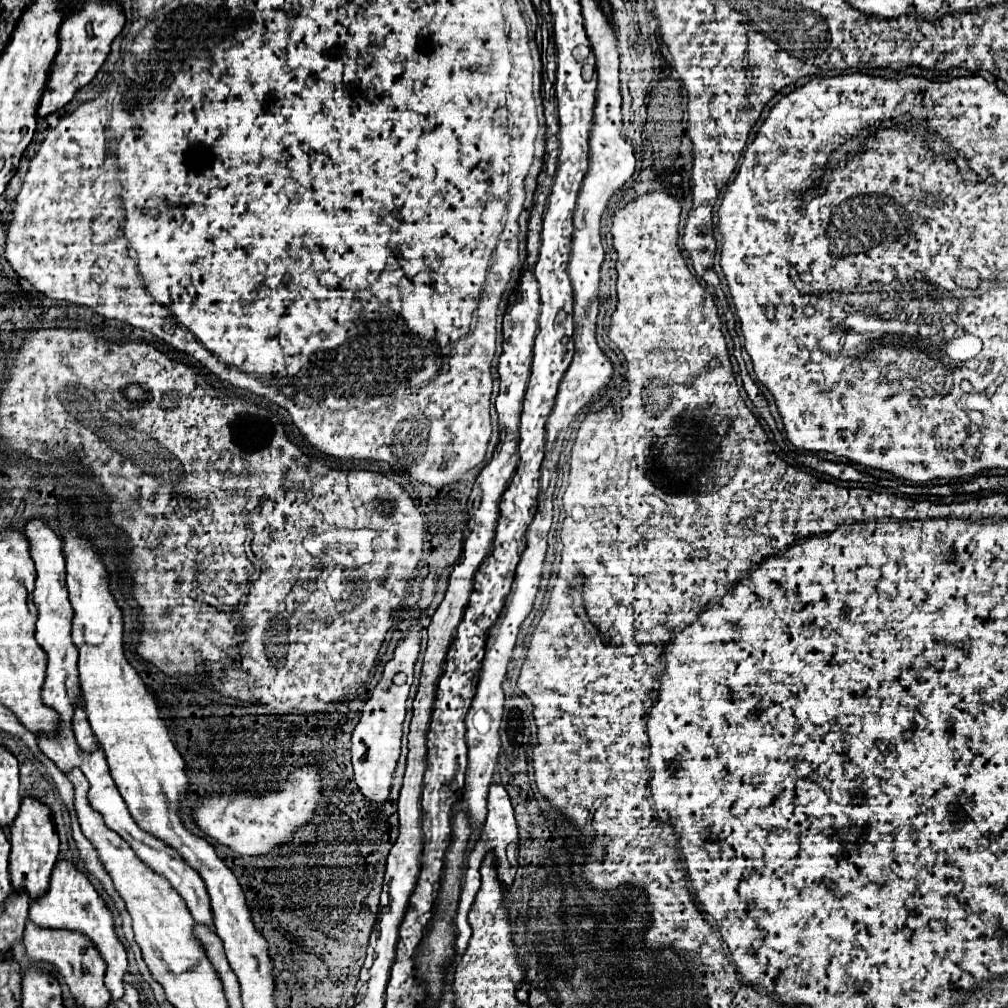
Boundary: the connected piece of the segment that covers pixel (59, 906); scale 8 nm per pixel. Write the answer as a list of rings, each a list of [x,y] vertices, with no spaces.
[[[58,857],[54,869],[52,869],[52,877],[50,877],[50,887],[48,891],[30,901],[30,919],[40,925],[40,927],[48,927],[48,929],[70,929],[70,931],[80,931],[86,937],[90,937],[96,945],[96,949],[100,951],[100,955],[104,957],[108,969],[106,969],[106,987],[112,993],[112,999],[120,999],[122,997],[122,975],[128,967],[126,961],[126,949],[120,943],[116,931],[114,931],[114,917],[110,913],[110,909],[106,907],[104,899],[98,895],[98,891],[94,889],[94,885],[88,881],[88,877],[76,869],[76,865],[64,857]]]

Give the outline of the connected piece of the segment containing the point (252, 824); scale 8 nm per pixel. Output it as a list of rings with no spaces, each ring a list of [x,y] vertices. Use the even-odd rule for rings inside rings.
[[[316,765],[296,767],[284,783],[264,797],[254,795],[230,795],[230,797],[204,797],[192,807],[194,823],[214,841],[234,849],[240,855],[266,855],[278,845],[286,845],[294,839],[294,833],[312,821],[312,815],[320,807],[324,793],[322,773]]]

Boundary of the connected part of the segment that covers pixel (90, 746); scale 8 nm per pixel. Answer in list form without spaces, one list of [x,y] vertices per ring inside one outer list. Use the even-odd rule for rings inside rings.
[[[82,707],[76,709],[74,713],[74,735],[76,735],[76,741],[78,745],[84,749],[84,751],[94,751],[98,747],[98,741],[94,739],[94,733],[90,729],[90,723],[86,719],[86,711]]]

